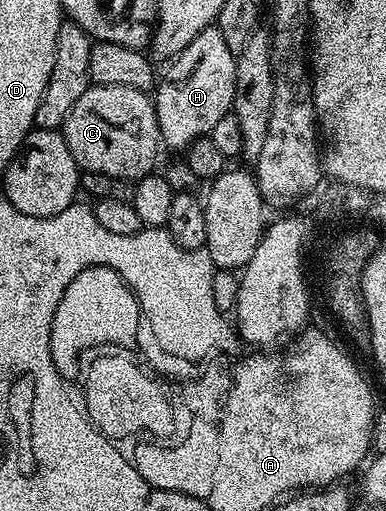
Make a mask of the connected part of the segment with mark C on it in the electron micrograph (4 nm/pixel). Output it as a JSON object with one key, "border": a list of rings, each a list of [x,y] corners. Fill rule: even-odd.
{"border":[[[90,85],[88,90],[75,100],[75,108],[65,117],[63,133],[71,156],[82,171],[90,174],[102,174],[112,178],[136,180],[154,173],[157,162],[157,146],[161,142],[161,133],[157,127],[157,108],[154,99],[136,86],[99,86]]]}

